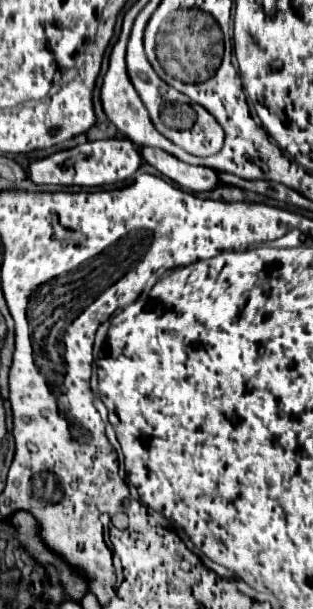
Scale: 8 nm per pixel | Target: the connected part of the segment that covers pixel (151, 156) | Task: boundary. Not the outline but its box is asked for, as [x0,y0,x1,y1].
[141,147,219,193]

